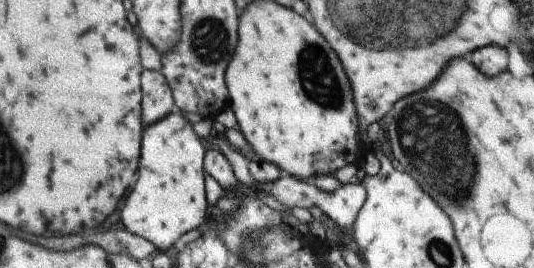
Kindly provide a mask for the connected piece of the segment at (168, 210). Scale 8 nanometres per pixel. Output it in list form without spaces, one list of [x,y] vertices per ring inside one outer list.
[[[180,109],[150,124],[142,145],[142,173],[134,193],[130,193],[122,225],[127,231],[153,241],[158,252],[170,249],[184,233],[200,229],[208,217],[205,171],[206,142],[200,139],[192,122]]]

